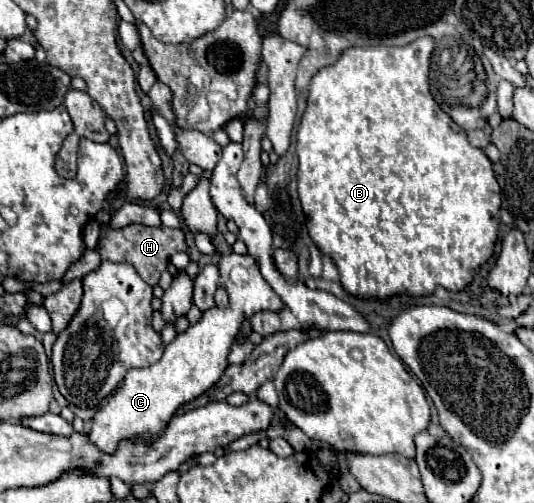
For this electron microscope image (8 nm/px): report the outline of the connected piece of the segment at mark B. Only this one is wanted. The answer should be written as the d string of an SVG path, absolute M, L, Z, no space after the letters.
M418 37L416 41L404 47L352 47L342 53L342 57L330 65L320 69L310 83L308 93L308 107L302 117L300 129L297 131L296 152L298 154L298 193L302 201L302 209L308 217L306 227L314 241L314 245L328 255L338 271L344 289L360 299L390 299L394 295L432 295L436 287L444 287L448 291L462 291L466 289L478 269L492 257L494 245L498 239L498 225L500 225L500 187L492 171L490 159L484 155L482 149L476 149L468 143L466 133L444 115L440 105L430 95L428 87L428 69L430 69L430 55L434 49L432 37Z

